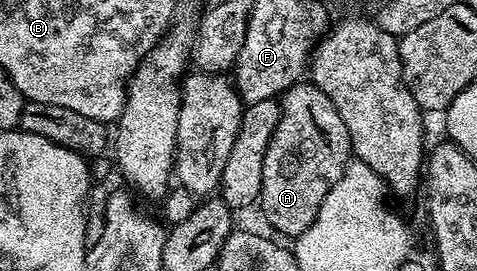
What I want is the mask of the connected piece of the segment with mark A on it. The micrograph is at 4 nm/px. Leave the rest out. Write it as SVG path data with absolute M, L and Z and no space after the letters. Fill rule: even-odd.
M300 81L280 97L277 130L262 163L259 210L279 233L297 238L316 220L329 190L352 157L351 139L332 100L315 84Z

